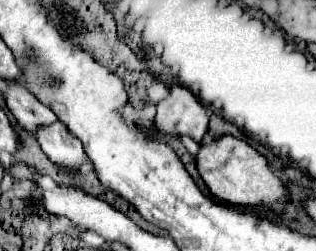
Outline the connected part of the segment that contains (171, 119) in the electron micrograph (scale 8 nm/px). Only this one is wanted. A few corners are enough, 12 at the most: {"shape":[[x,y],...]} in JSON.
{"shape":[[171,86],[155,128],[201,142],[207,108],[189,88]]}

